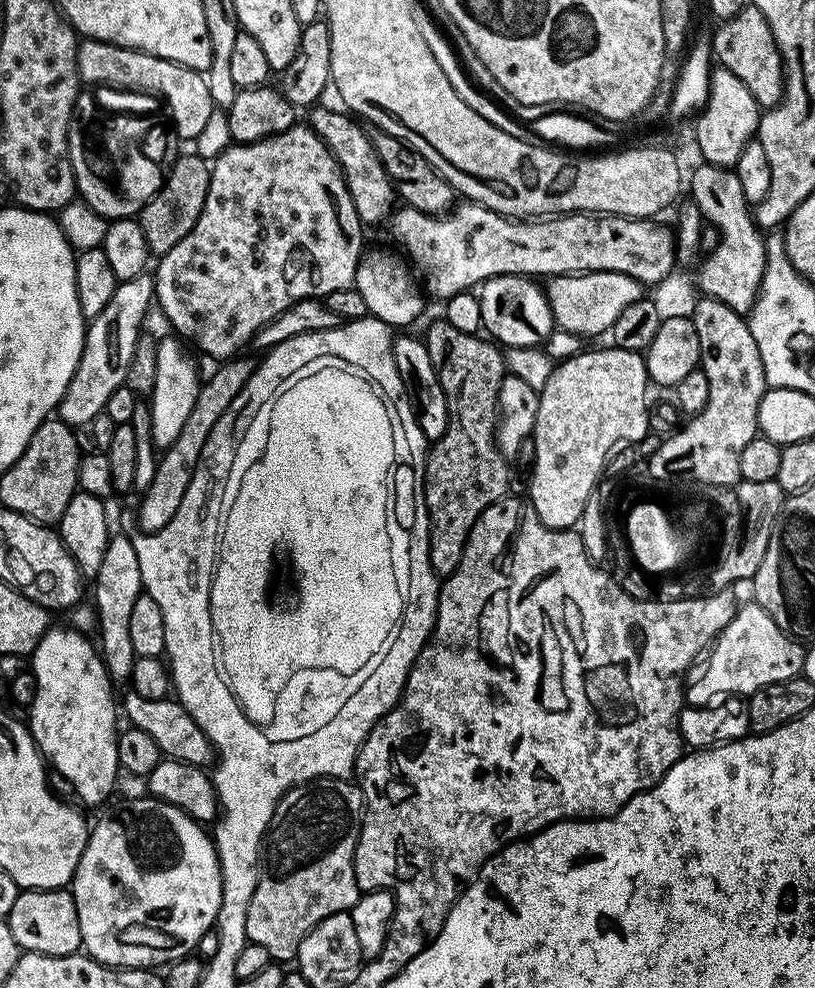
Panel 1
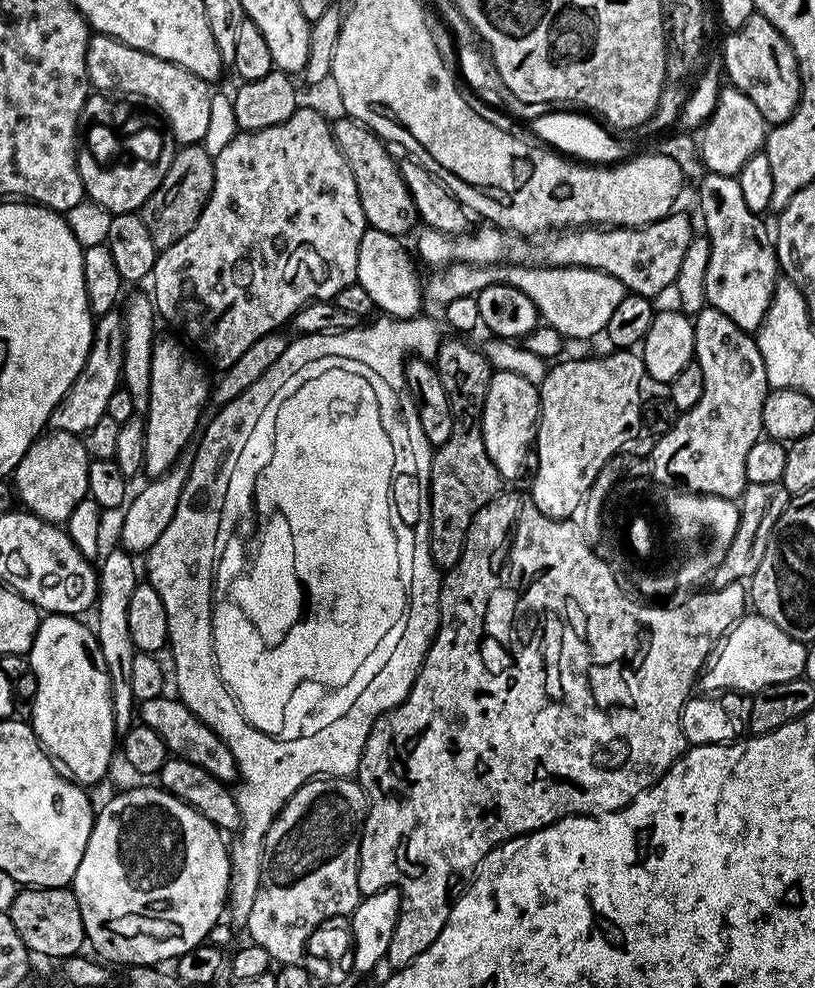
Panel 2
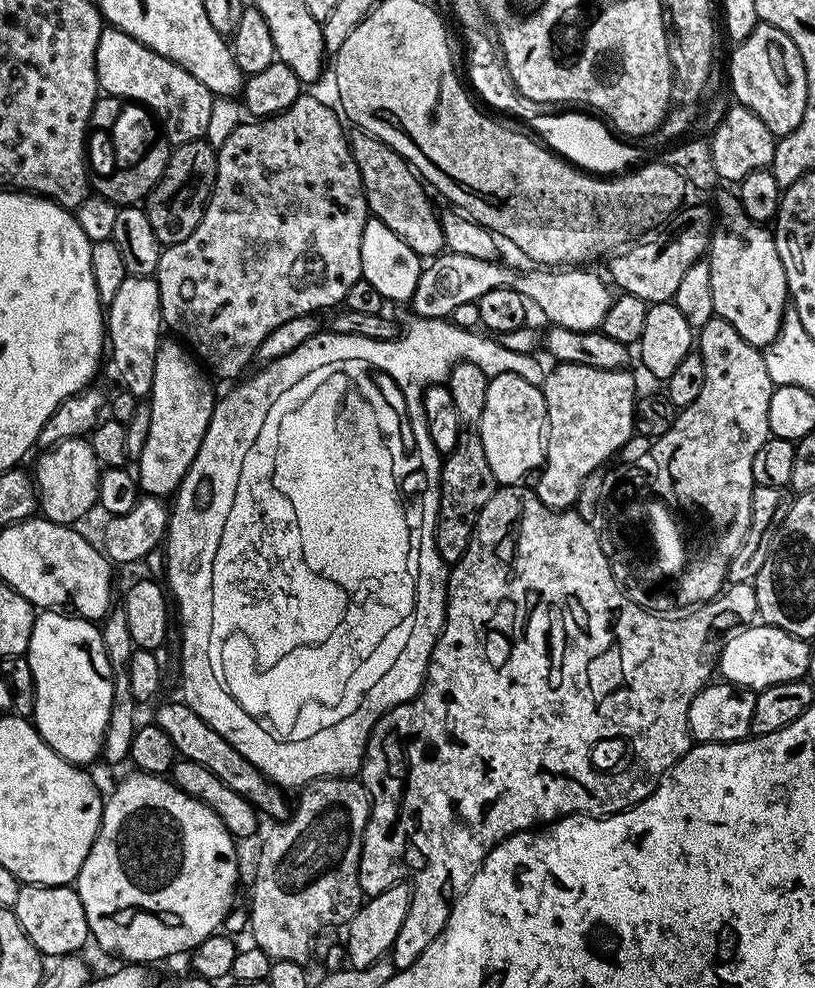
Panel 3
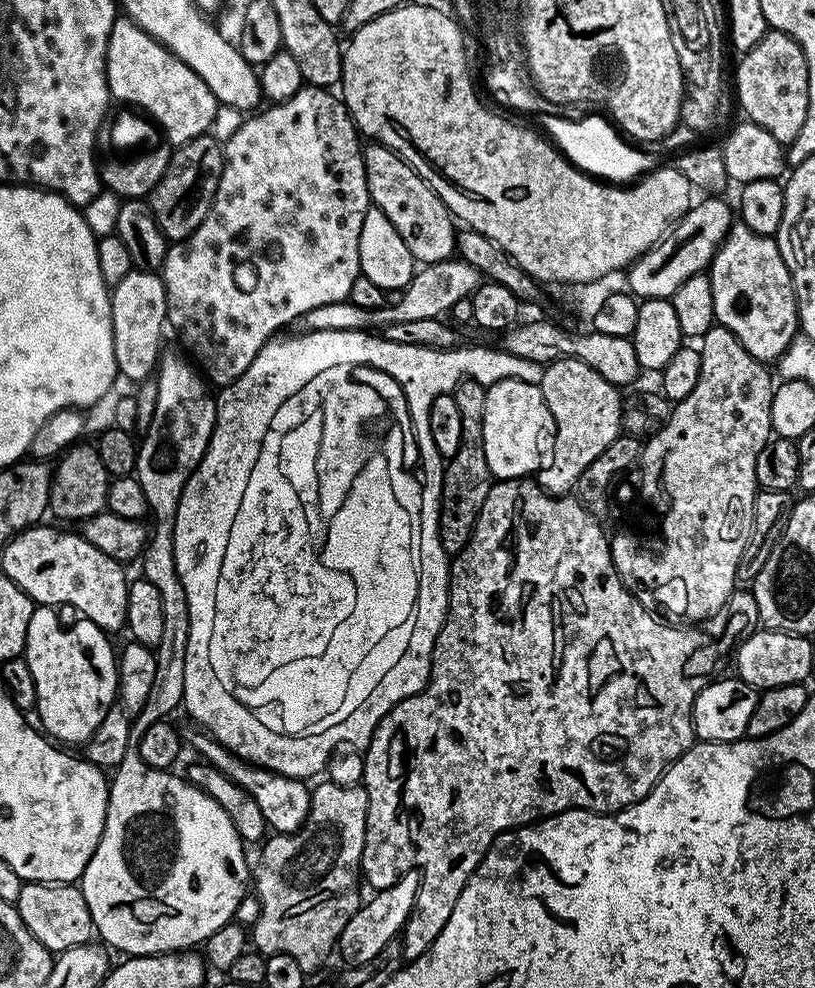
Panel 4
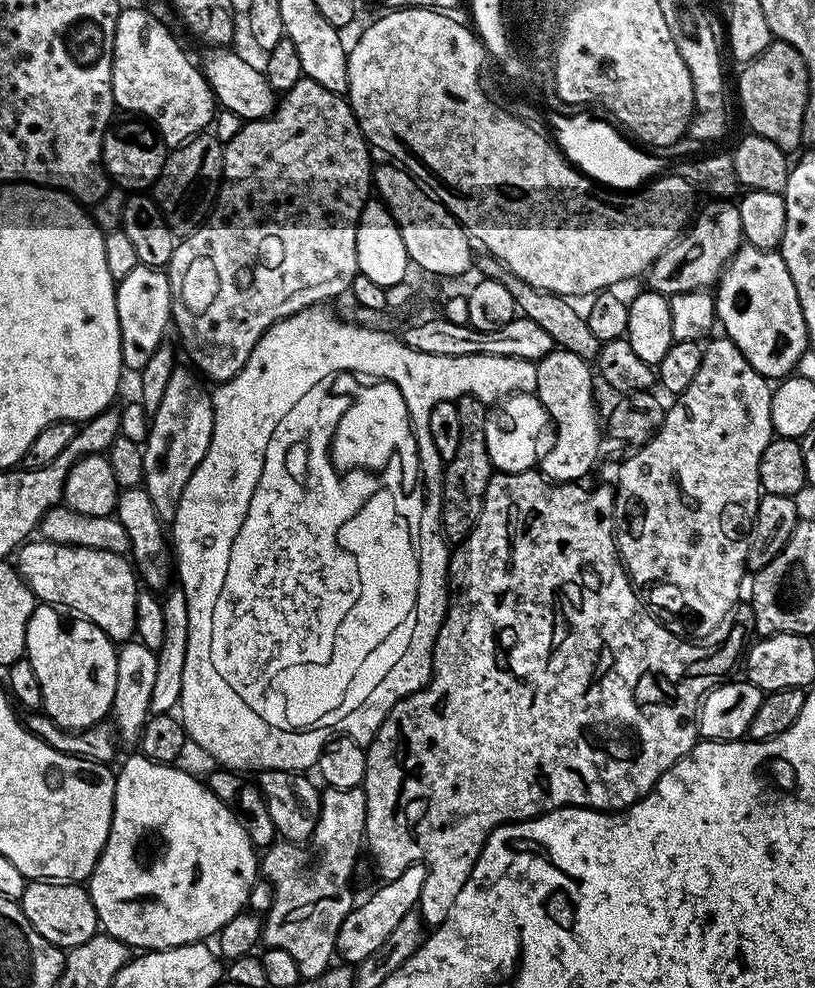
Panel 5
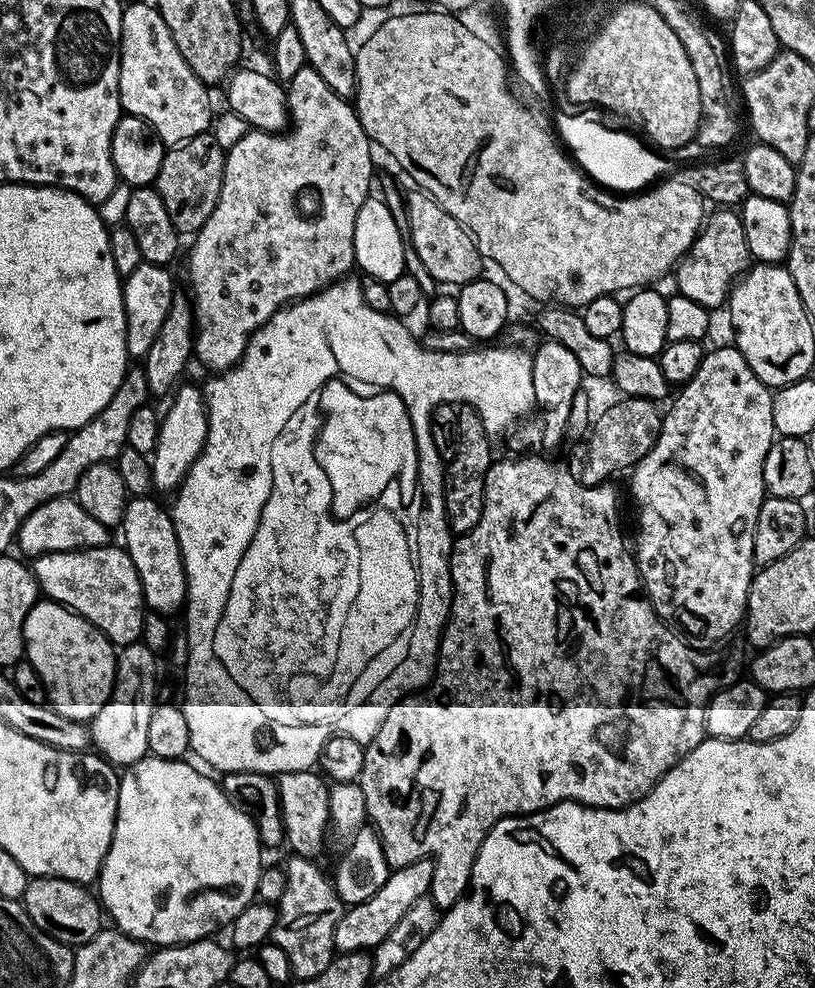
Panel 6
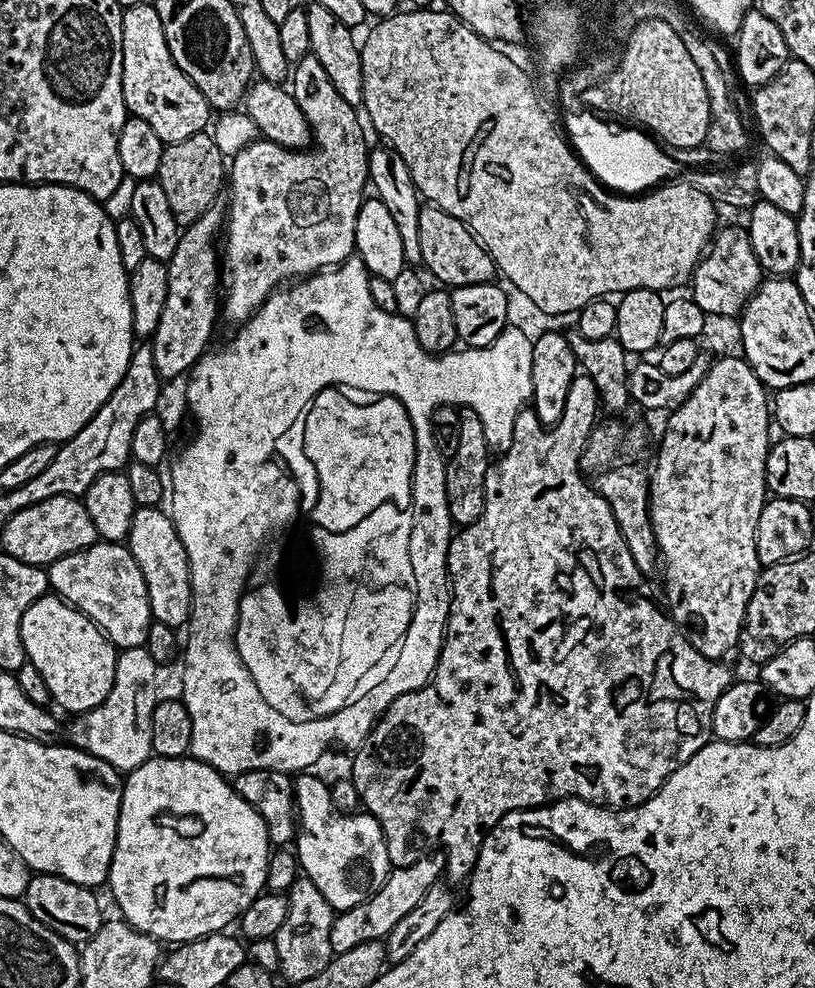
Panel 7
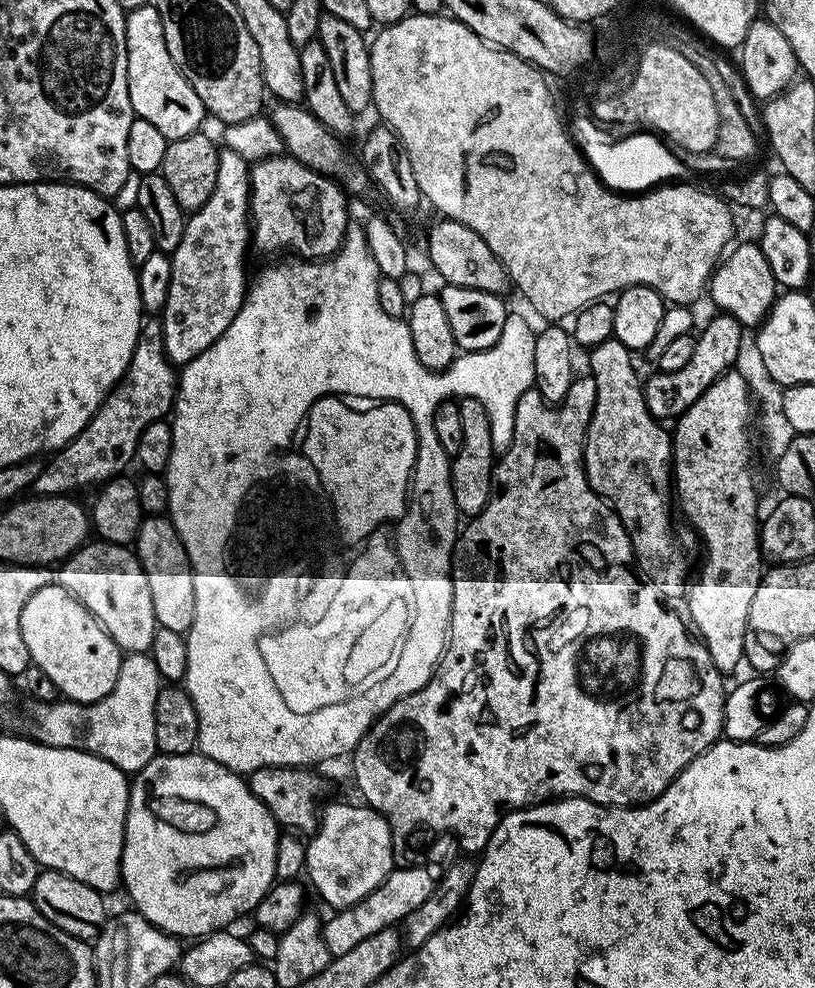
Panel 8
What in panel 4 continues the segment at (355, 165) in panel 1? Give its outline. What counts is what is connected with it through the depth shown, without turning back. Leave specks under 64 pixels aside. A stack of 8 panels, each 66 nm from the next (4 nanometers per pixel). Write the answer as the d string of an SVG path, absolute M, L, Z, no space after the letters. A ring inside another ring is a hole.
M375 142L365 143L363 149L369 201L378 210L382 210L382 214L386 214L386 218L390 218L390 223L394 225L394 230L398 230L402 242L406 242L413 261L426 265L453 259L457 255L458 224L452 211L442 202L442 198L438 198L438 194L434 194L431 186L396 152L392 152L384 145Z

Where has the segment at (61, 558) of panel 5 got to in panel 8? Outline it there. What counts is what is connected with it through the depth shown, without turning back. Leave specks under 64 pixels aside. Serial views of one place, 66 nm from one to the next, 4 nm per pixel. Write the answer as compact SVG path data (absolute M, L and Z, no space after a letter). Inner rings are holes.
M88 542L77 548L55 569L55 583L68 589L74 598L82 602L82 606L86 606L86 610L90 610L90 614L94 614L96 621L108 631L110 638L114 638L121 650L128 654L147 653L154 642L158 625L154 618L154 602L150 602L150 582L146 582L144 567L140 565L140 559L131 547L123 544L92 543Z

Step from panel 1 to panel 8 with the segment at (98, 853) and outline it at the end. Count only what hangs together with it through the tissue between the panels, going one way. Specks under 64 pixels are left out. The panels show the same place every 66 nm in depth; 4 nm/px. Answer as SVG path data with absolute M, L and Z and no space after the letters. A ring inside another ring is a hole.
M199 751L178 754L177 756L165 756L157 754L143 768L131 777L128 790L128 813L126 814L126 830L124 831L124 845L122 846L122 858L120 859L120 878L122 888L128 891L132 899L131 907L141 912L143 916L154 926L158 926L169 936L185 938L203 938L212 932L218 932L232 926L239 916L255 913L258 902L270 891L272 885L277 883L274 858L278 854L278 831L276 819L270 814L270 810L251 792L248 781L241 773L232 772L225 766L210 759L209 756Z

